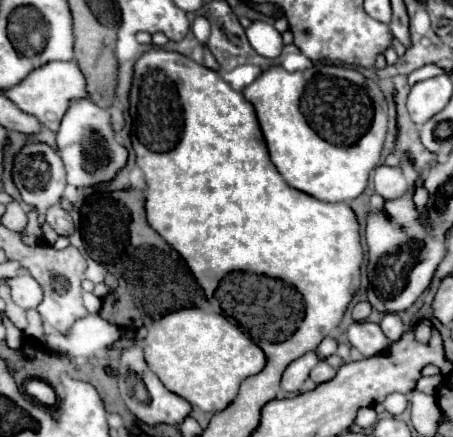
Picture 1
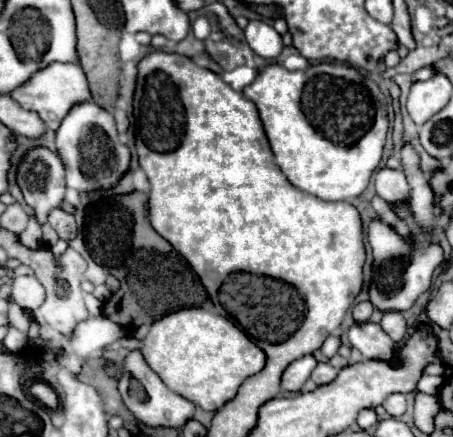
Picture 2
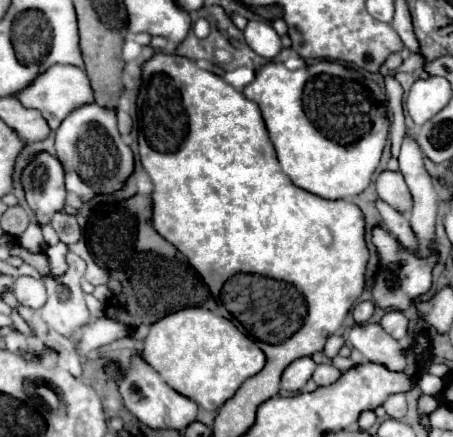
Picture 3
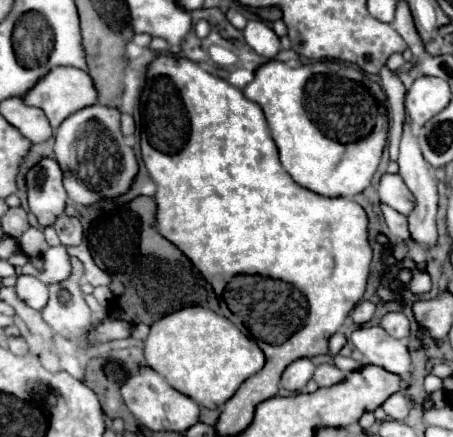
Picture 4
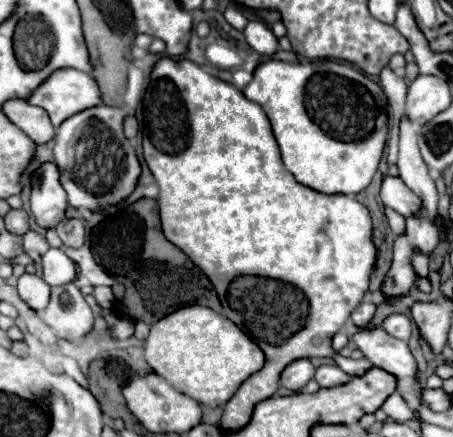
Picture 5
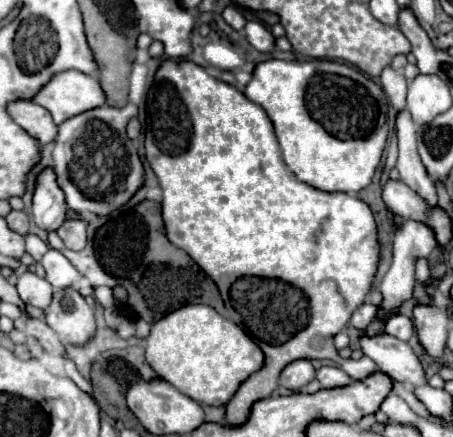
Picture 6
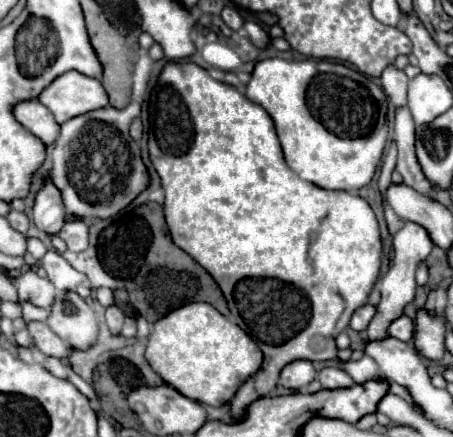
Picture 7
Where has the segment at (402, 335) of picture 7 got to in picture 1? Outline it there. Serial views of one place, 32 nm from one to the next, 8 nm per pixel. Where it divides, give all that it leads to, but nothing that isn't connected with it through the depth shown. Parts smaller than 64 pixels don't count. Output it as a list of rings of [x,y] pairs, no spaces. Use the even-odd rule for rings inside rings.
[[[384,314],[382,322],[380,322],[380,328],[382,328],[382,332],[384,332],[392,342],[400,340],[402,334],[406,332],[406,330],[404,330],[404,322],[402,322],[402,318],[400,318],[398,314]]]

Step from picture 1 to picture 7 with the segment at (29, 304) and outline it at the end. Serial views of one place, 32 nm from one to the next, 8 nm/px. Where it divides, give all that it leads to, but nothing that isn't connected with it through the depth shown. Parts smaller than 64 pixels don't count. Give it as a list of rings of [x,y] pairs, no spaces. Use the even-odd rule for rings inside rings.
[[[26,272],[16,280],[18,296],[22,302],[32,302],[40,308],[50,308],[56,298],[56,288],[48,278],[40,278],[36,272]]]

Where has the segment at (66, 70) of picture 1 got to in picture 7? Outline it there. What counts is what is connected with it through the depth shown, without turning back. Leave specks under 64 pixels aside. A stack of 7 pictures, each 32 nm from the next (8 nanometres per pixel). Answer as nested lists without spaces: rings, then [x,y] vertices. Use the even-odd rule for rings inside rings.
[[[72,70],[58,76],[38,96],[38,102],[52,110],[58,124],[64,124],[74,116],[108,106],[108,94],[100,80]]]

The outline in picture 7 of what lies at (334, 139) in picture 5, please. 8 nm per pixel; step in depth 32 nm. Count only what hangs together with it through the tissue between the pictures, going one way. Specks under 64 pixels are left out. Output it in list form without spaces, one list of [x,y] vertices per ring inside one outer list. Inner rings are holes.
[[[266,58],[256,62],[246,96],[272,116],[288,166],[302,178],[320,188],[356,192],[366,186],[382,158],[388,138],[388,98],[378,84],[354,68],[328,60],[282,60]]]

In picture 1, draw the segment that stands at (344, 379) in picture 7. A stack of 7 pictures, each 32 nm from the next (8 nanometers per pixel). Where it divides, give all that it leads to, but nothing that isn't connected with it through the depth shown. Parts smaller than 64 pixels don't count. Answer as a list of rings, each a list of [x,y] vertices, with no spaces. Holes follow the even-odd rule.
[[[318,362],[318,364],[312,368],[312,372],[310,372],[310,378],[312,378],[316,384],[324,384],[324,382],[332,380],[334,376],[336,376],[336,370],[334,370],[330,364],[326,364],[326,362]]]

